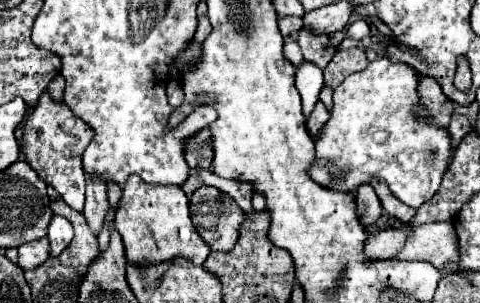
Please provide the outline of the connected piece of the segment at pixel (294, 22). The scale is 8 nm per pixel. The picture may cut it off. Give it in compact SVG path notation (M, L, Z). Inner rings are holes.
M279 16L279 28L281 28L281 34L283 36L289 36L291 32L295 32L295 28L301 28L303 26L303 20L301 18L283 18Z

